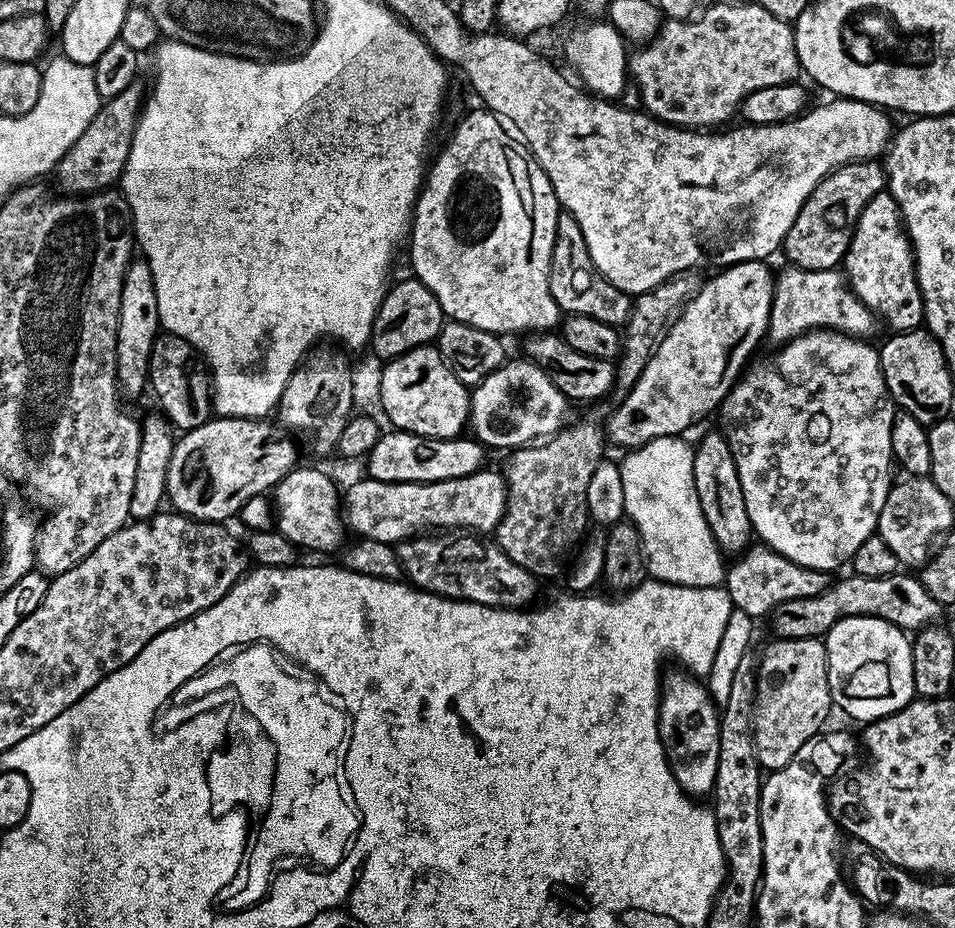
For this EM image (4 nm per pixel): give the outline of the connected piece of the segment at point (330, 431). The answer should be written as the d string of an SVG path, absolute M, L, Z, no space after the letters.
M328 342L313 347L301 360L294 374L290 374L286 390L282 390L278 405L281 420L279 423L285 429L293 428L296 432L305 432L306 435L312 436L312 444L320 456L335 449L338 434L342 434L348 417L354 412L352 368L348 365L347 355L349 356L349 353L343 347L333 346Z

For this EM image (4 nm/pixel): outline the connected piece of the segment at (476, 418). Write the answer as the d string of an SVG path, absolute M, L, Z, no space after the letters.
M526 358L508 360L498 370L492 371L482 383L475 385L470 392L470 432L475 439L485 447L508 448L515 450L533 443L535 440L546 438L559 431L569 419L570 402L560 390L546 377L537 364Z

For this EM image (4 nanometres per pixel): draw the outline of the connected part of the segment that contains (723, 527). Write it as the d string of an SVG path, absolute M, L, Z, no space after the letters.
M708 432L694 448L694 490L698 490L698 506L706 518L706 526L714 534L714 542L725 554L739 554L753 543L750 514L746 514L746 498L738 478L738 466L723 432Z

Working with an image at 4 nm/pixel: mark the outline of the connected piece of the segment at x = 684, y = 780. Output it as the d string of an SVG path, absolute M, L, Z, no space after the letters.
M684 670L676 671L680 672L672 672L669 676L667 673L662 680L658 734L678 786L687 796L704 798L711 793L718 774L721 713L697 677Z

